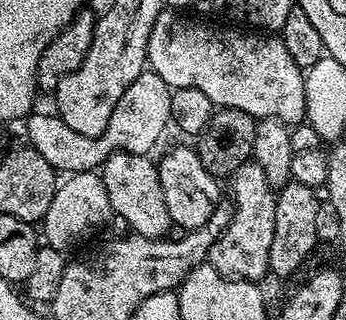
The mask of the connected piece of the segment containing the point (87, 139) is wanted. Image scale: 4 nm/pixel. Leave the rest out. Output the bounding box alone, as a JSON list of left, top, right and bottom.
[28,70,171,173]

